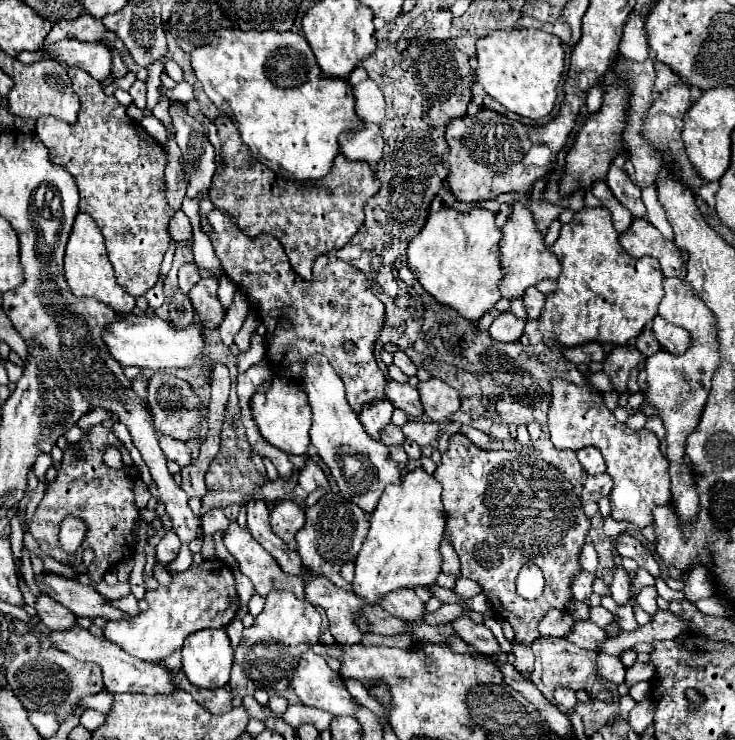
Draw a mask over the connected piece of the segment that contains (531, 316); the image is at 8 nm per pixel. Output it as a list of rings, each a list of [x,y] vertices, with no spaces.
[[[528,288],[526,296],[524,296],[524,306],[526,306],[526,312],[528,312],[528,320],[538,320],[540,318],[544,298],[546,296],[542,292],[538,292],[536,288]]]

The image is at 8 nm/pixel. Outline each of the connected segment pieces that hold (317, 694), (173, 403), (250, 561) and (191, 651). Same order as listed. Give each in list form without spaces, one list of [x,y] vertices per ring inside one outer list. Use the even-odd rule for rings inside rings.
[[[312,650],[300,656],[290,684],[304,706],[314,706],[334,716],[352,716],[358,710],[338,672],[330,670],[326,660]]]
[[[156,372],[148,380],[148,404],[150,412],[156,424],[156,430],[160,430],[166,436],[172,436],[182,442],[194,442],[198,438],[200,430],[200,410],[198,410],[198,396],[190,388],[188,382],[172,376]]]
[[[236,522],[230,524],[224,536],[224,546],[236,558],[240,572],[248,576],[260,596],[268,596],[272,590],[290,590],[298,600],[304,600],[304,580],[298,576],[284,574],[276,560],[264,552],[264,548],[252,540],[252,534],[246,528],[240,528]]]
[[[226,630],[194,632],[182,646],[182,670],[198,688],[224,688],[230,680],[232,646]]]

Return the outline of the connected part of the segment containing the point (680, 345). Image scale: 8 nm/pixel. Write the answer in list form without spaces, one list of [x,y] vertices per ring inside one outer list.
[[[660,316],[654,318],[654,334],[660,346],[676,356],[684,354],[692,346],[692,336],[688,334],[688,330],[680,326],[672,326]]]

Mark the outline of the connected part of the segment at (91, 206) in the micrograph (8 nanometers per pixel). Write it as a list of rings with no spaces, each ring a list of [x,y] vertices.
[[[68,70],[75,93],[80,98],[80,112],[76,124],[66,124],[62,120],[44,116],[36,120],[36,134],[44,142],[50,152],[50,160],[62,168],[66,168],[80,190],[80,212],[88,214],[96,226],[100,228],[108,258],[114,266],[116,282],[134,298],[144,296],[156,282],[158,270],[162,264],[162,256],[172,242],[168,224],[174,216],[174,210],[166,202],[166,182],[164,182],[164,168],[166,168],[166,150],[132,118],[128,118],[126,108],[114,98],[106,96],[102,90],[102,82],[94,80],[88,72],[82,70]]]

